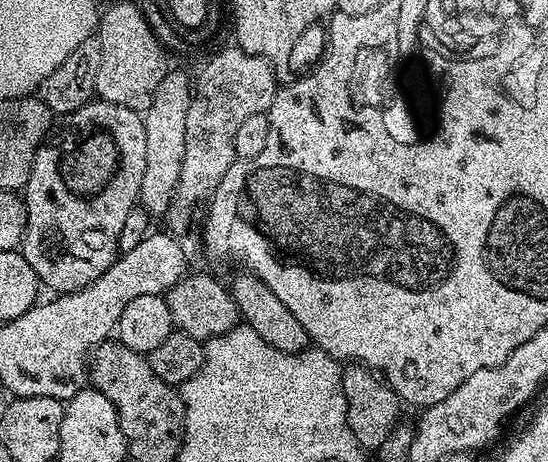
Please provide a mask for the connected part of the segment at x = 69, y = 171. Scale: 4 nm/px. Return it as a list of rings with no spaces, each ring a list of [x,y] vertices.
[[[93,99],[78,111],[67,114],[65,121],[68,122],[60,130],[57,128],[40,146],[40,150],[36,152],[34,167],[30,171],[30,179],[22,190],[24,206],[26,207],[26,231],[22,242],[22,252],[26,263],[30,263],[30,267],[34,267],[36,280],[45,290],[53,289],[51,292],[56,295],[73,293],[94,283],[115,263],[118,256],[116,248],[118,235],[122,231],[122,226],[126,224],[126,215],[130,215],[130,211],[137,208],[140,200],[140,188],[142,187],[142,175],[146,175],[146,127],[144,126],[143,116],[137,110],[115,105],[109,101]]]

